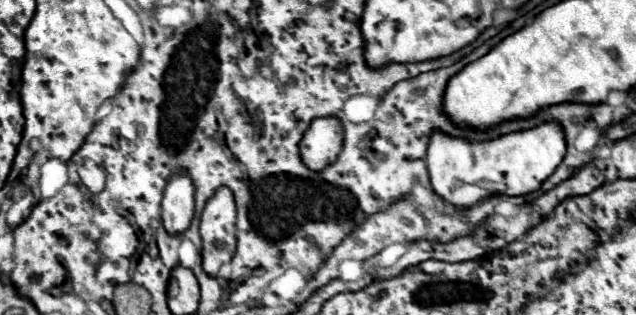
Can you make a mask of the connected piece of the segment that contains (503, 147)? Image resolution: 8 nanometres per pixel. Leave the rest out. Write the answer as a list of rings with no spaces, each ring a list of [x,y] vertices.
[[[546,121],[538,127],[514,131],[488,141],[468,141],[434,131],[428,143],[428,173],[432,189],[456,207],[472,207],[490,195],[526,195],[556,171],[566,155],[566,139],[558,121]]]

